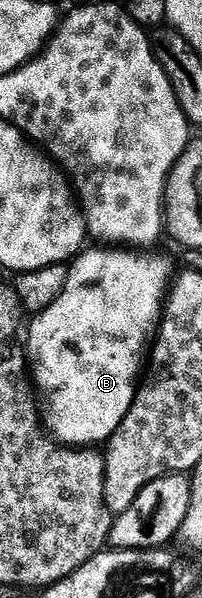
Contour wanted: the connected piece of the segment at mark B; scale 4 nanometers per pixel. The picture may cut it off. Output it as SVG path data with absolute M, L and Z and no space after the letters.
M117 247L95 248L99 249L89 250L90 248L88 248L70 262L65 291L61 291L61 299L57 299L57 303L53 303L53 307L49 307L44 313L32 316L30 318L31 330L27 333L25 356L29 362L29 376L36 390L41 394L41 421L46 432L63 447L95 447L100 443L106 443L110 441L117 431L117 427L125 419L135 398L137 386L140 384L141 374L145 369L145 358L148 356L149 346L156 336L157 326L163 315L165 298L169 292L169 282L173 277L170 263L163 259L145 257L137 254L140 252L126 251Z

